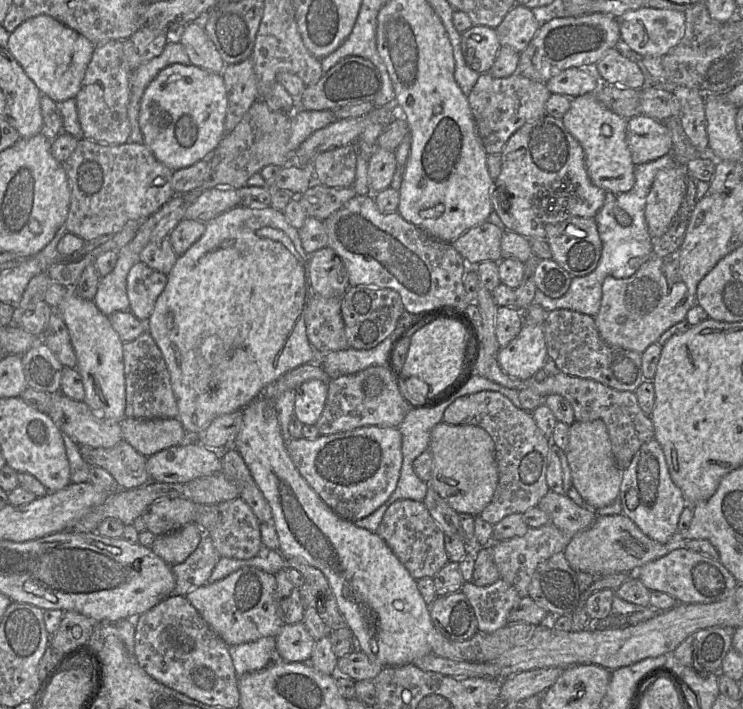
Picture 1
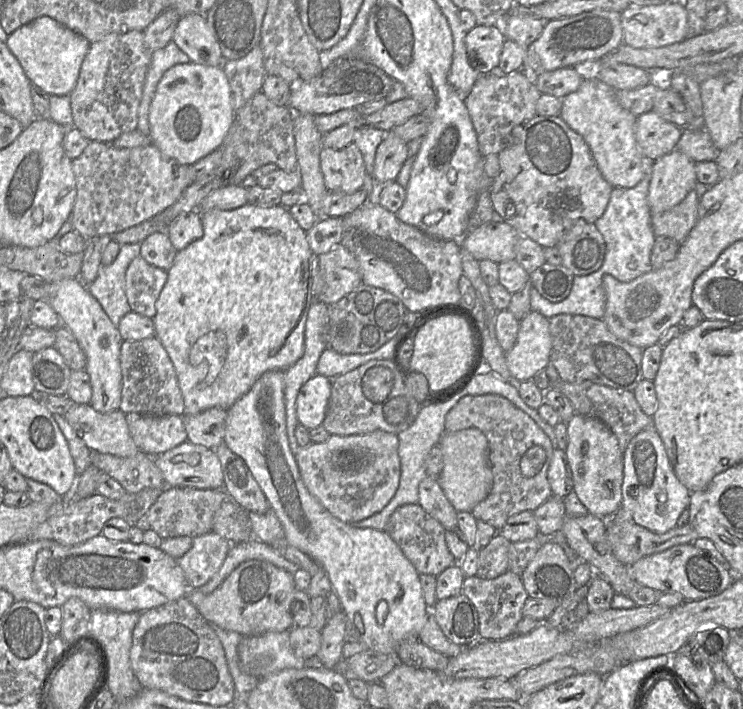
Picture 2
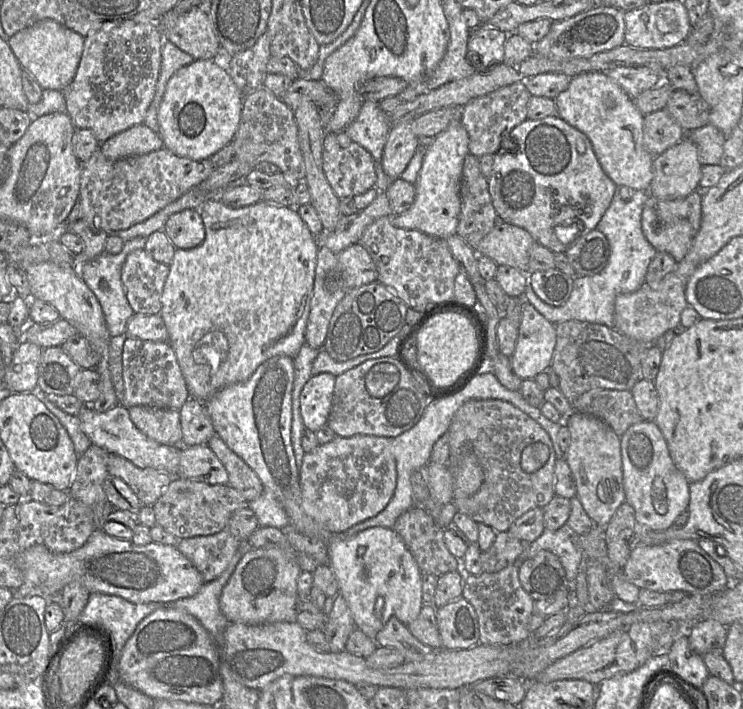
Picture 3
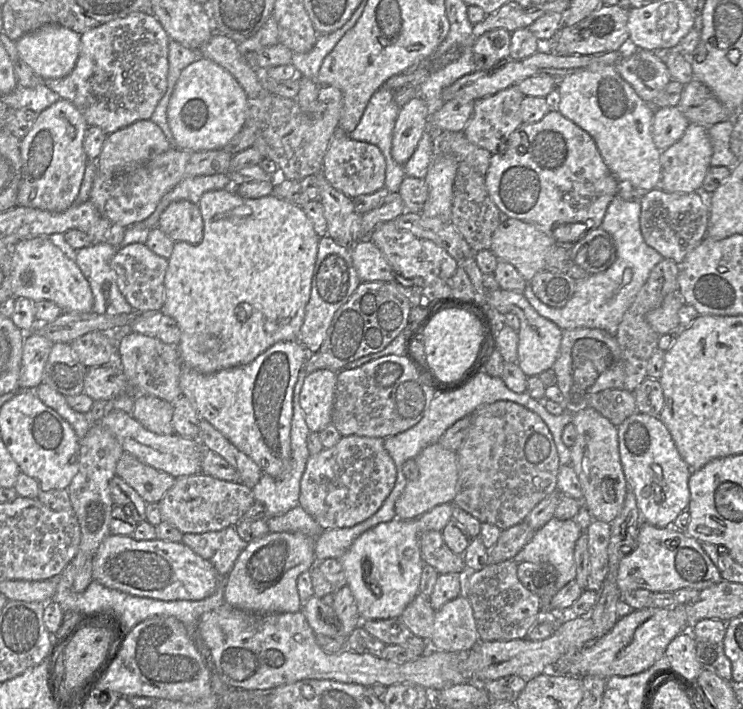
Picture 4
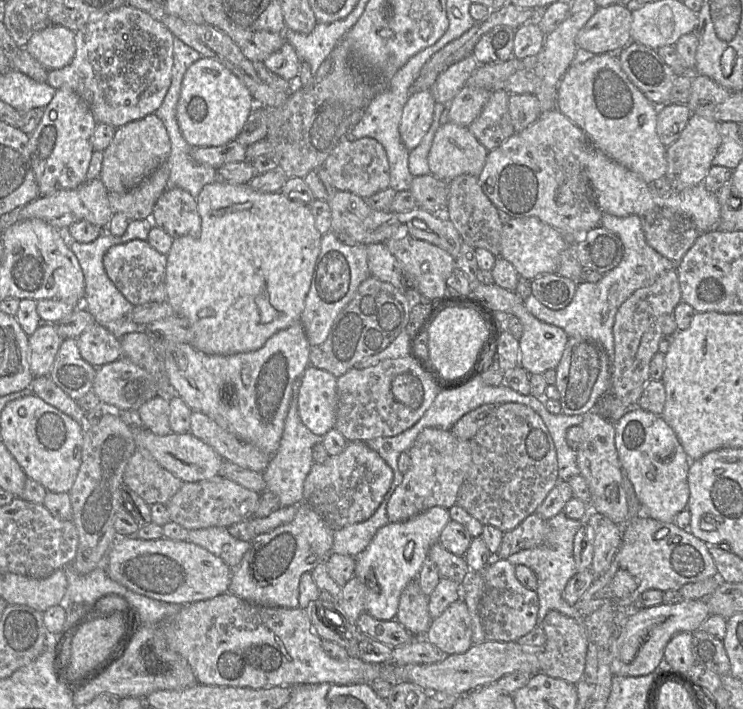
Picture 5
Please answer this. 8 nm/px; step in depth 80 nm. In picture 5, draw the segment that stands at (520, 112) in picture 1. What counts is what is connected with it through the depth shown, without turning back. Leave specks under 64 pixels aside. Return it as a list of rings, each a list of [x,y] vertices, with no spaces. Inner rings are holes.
[[[504,89],[493,91],[479,116],[468,127],[487,151],[500,147],[515,133],[509,113],[509,98],[510,93]]]

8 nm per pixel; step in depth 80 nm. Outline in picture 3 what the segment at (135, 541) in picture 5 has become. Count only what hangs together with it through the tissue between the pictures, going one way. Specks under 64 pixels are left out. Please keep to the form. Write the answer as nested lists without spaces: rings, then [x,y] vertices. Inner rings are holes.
[[[96,530],[82,547],[73,552],[56,553],[44,545],[33,545],[16,554],[14,563],[26,585],[14,591],[17,595],[39,592],[46,598],[53,598],[68,583],[77,581],[90,593],[119,596],[133,603],[171,604],[194,596],[205,583],[201,573],[177,546],[155,542],[136,545],[102,530]]]

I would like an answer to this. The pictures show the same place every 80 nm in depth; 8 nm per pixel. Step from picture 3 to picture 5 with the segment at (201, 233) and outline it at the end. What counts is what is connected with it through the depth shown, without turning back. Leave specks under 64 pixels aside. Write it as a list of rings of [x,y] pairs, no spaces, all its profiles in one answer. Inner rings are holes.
[[[182,188],[165,189],[154,205],[150,220],[172,238],[197,238],[201,232],[196,199]]]

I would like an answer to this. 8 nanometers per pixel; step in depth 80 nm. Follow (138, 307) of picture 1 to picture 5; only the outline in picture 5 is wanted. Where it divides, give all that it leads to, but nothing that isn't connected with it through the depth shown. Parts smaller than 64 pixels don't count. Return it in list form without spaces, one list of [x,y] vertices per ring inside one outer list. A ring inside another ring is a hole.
[[[139,239],[112,246],[103,257],[107,276],[133,306],[166,301],[166,263],[167,255],[155,250],[147,240]]]

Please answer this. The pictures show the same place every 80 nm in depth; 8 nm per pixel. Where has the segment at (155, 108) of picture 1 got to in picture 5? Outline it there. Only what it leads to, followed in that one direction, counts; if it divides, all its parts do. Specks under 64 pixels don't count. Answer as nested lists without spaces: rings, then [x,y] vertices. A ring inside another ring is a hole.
[[[201,57],[185,72],[176,108],[184,139],[192,147],[216,147],[233,141],[256,102],[245,84],[219,61]]]

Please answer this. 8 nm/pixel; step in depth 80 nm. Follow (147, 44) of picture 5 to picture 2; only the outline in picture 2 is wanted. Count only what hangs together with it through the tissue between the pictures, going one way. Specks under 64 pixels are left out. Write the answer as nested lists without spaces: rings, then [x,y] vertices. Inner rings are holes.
[[[133,30],[126,33],[111,33],[97,42],[91,43],[89,50],[82,62],[76,86],[69,94],[73,117],[73,128],[77,128],[81,134],[90,141],[98,141],[108,144],[112,144],[123,133],[128,133],[135,130],[137,128],[138,122],[138,108],[141,102],[144,81],[148,67],[150,65],[152,53],[153,52],[145,44],[143,31],[138,30]]]

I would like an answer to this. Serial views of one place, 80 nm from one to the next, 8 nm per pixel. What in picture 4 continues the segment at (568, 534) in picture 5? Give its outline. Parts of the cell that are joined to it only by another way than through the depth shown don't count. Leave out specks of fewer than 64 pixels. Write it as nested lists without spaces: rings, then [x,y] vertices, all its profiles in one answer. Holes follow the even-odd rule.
[[[552,518],[541,529],[536,531],[532,540],[513,558],[517,564],[522,562],[548,563],[557,570],[558,578],[555,585],[553,588],[549,588],[548,592],[540,597],[540,600],[541,610],[550,611],[558,619],[567,619],[568,610],[552,610],[550,608],[550,602],[553,596],[555,596],[565,585],[574,581],[576,578],[574,551],[576,542],[582,533],[581,528],[573,519],[558,520],[556,518]]]

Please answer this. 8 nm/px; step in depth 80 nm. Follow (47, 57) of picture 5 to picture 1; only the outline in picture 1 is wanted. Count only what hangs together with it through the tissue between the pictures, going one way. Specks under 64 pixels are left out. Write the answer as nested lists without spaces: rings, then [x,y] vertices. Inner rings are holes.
[[[44,14],[19,25],[9,35],[7,47],[40,92],[56,103],[76,97],[94,49],[86,37]]]

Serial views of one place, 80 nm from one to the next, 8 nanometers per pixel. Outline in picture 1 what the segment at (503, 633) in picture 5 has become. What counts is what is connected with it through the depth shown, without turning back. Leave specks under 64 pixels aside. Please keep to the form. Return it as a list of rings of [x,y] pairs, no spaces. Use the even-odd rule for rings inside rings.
[[[502,578],[488,586],[467,581],[461,591],[475,611],[478,632],[481,633],[492,633],[507,626],[511,610],[522,599],[517,590]]]

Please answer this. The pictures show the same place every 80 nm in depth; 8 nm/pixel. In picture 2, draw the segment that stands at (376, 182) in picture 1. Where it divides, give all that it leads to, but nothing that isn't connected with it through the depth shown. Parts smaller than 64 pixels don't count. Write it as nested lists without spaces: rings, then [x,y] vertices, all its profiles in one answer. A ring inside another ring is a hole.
[[[387,132],[375,155],[374,179],[377,184],[395,181],[408,157],[407,143],[392,132]]]

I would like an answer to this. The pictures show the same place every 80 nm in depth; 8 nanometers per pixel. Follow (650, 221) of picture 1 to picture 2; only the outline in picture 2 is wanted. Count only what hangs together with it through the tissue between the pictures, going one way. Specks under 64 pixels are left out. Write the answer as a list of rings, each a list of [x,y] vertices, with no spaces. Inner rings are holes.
[[[677,149],[649,162],[649,171],[648,205],[651,216],[677,206],[697,183],[695,162]]]

